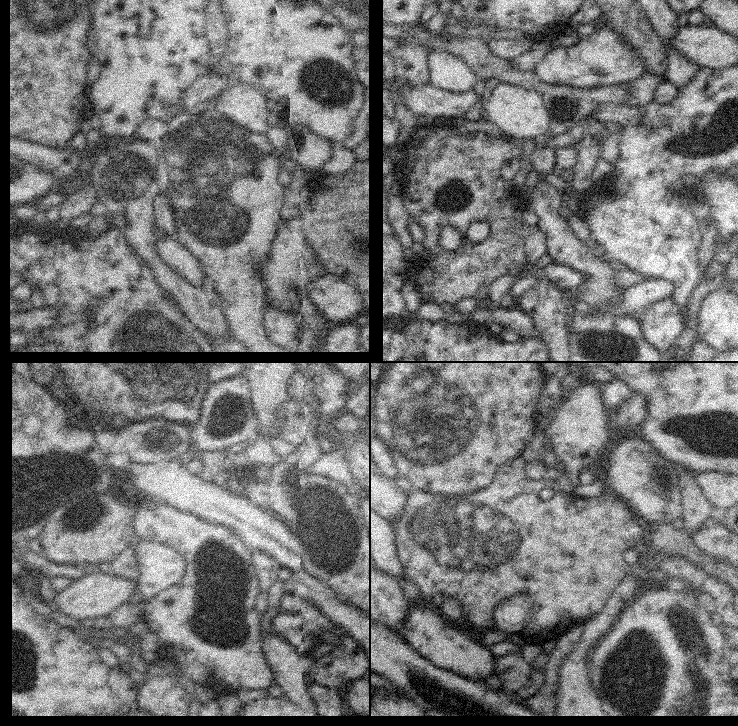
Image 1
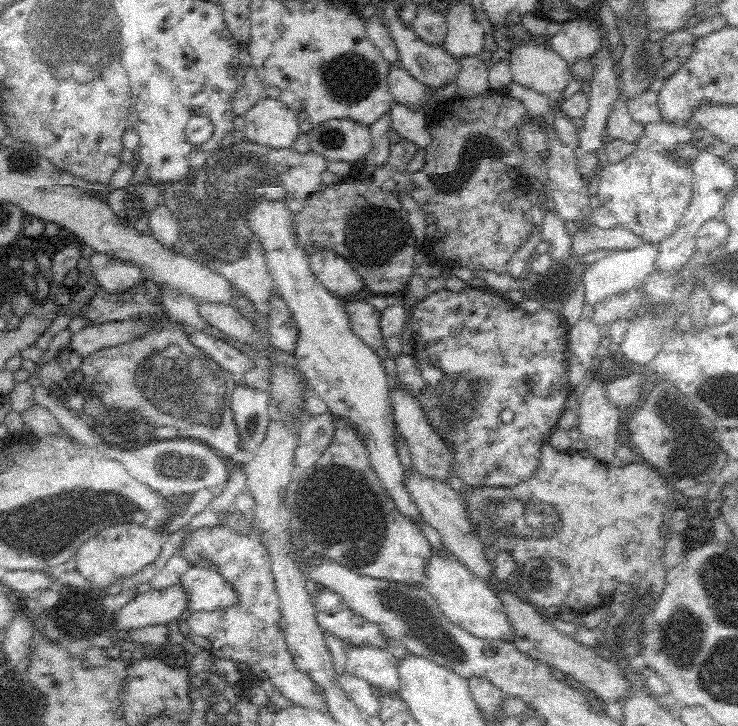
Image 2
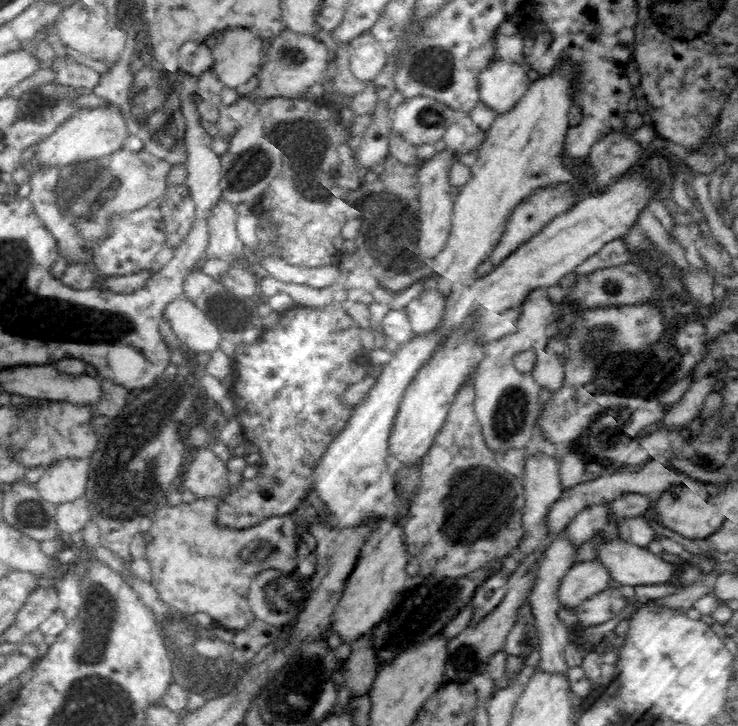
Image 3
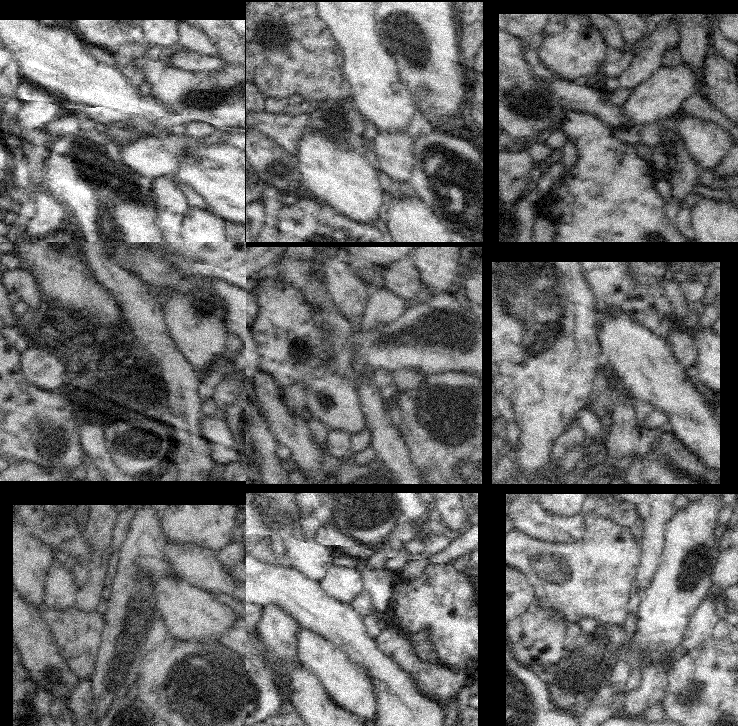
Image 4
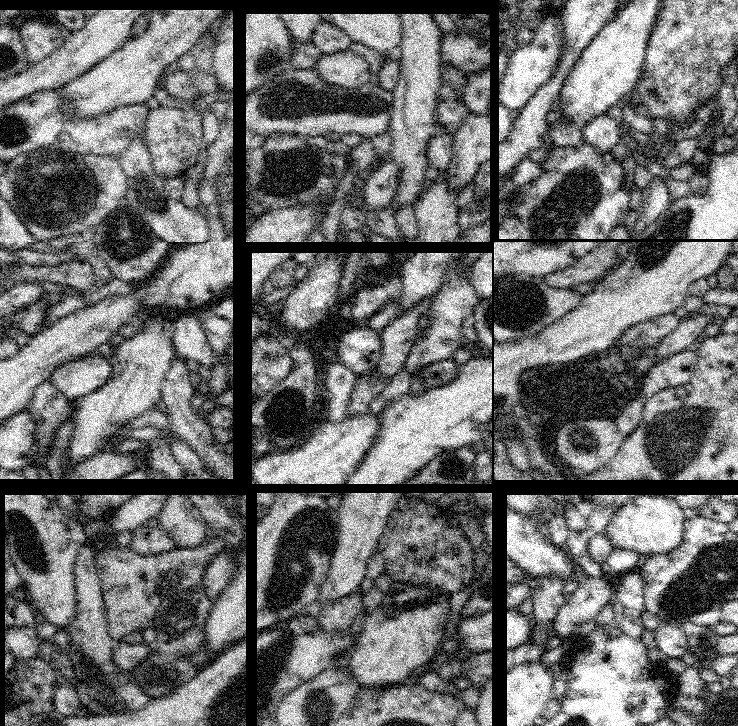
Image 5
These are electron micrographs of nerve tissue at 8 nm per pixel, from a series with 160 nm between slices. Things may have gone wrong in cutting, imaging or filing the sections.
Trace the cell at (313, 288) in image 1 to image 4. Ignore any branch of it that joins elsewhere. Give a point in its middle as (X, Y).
(289, 430)

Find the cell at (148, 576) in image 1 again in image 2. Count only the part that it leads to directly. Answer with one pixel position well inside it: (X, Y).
(208, 591)

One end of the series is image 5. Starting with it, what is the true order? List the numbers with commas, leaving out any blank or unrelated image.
5, 4, 3, 2, 1

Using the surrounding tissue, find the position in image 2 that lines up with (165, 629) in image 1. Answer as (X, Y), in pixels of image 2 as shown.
(199, 654)

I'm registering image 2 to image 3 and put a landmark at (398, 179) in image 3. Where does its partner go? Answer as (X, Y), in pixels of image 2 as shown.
(354, 195)

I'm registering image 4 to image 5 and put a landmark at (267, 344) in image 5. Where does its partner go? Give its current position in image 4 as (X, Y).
(443, 582)

